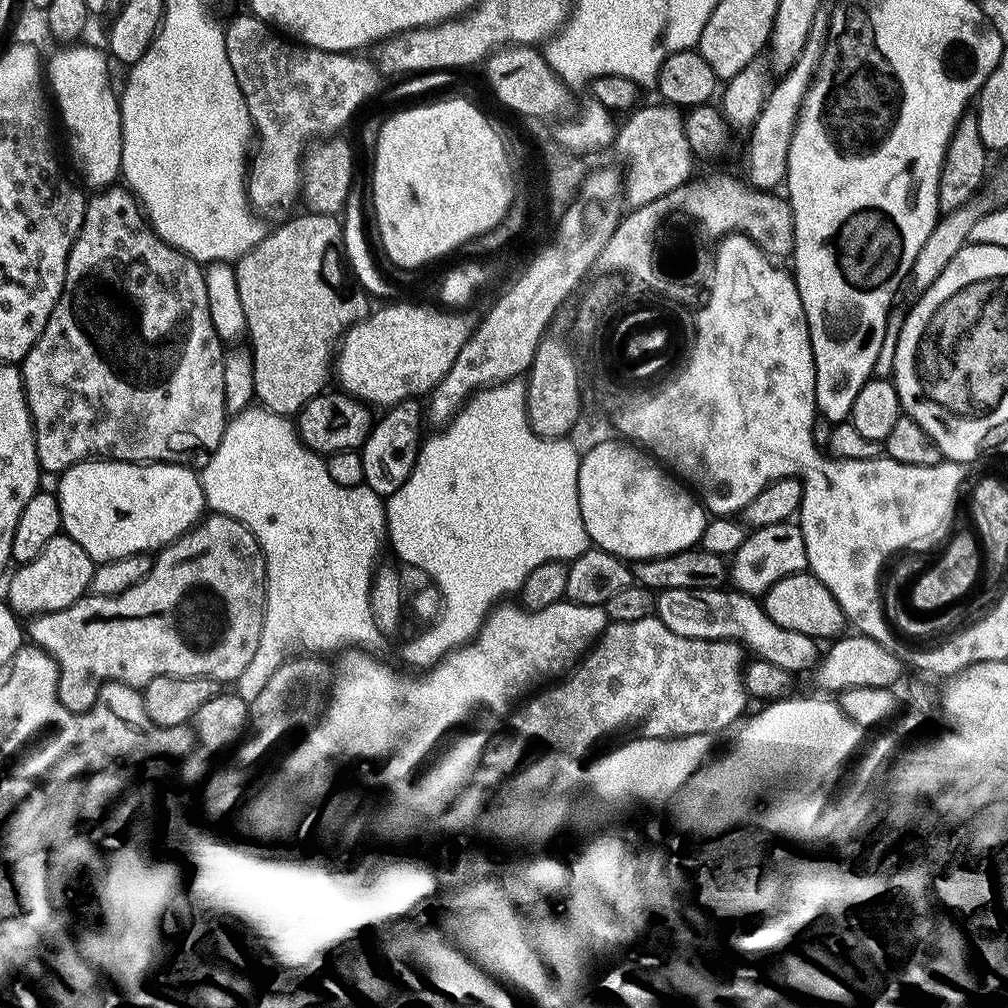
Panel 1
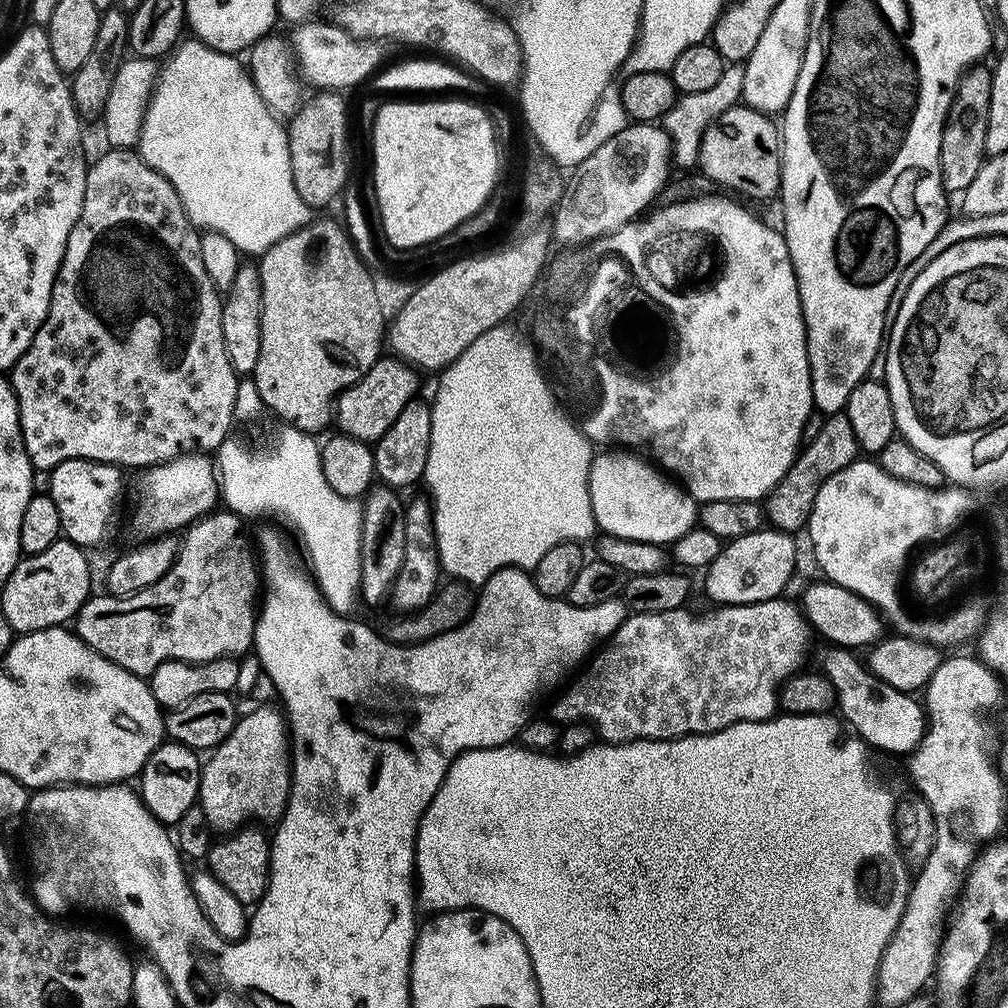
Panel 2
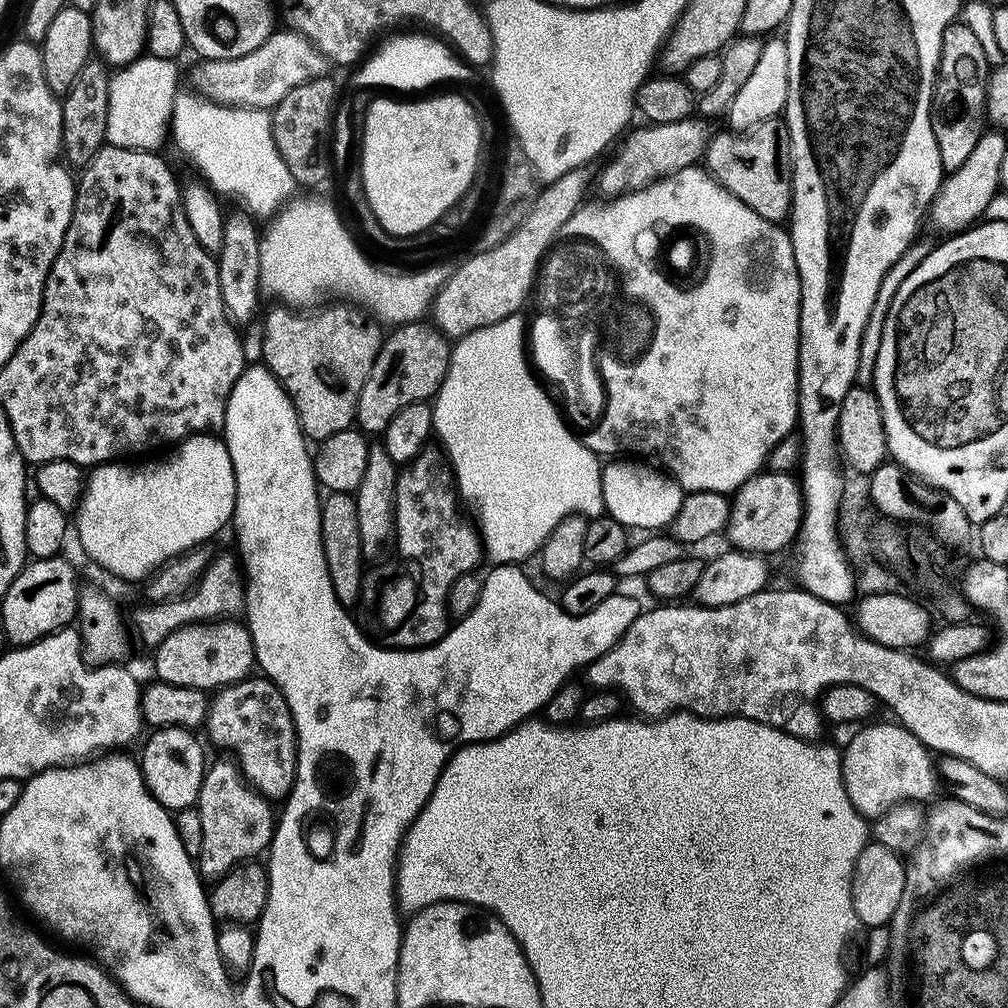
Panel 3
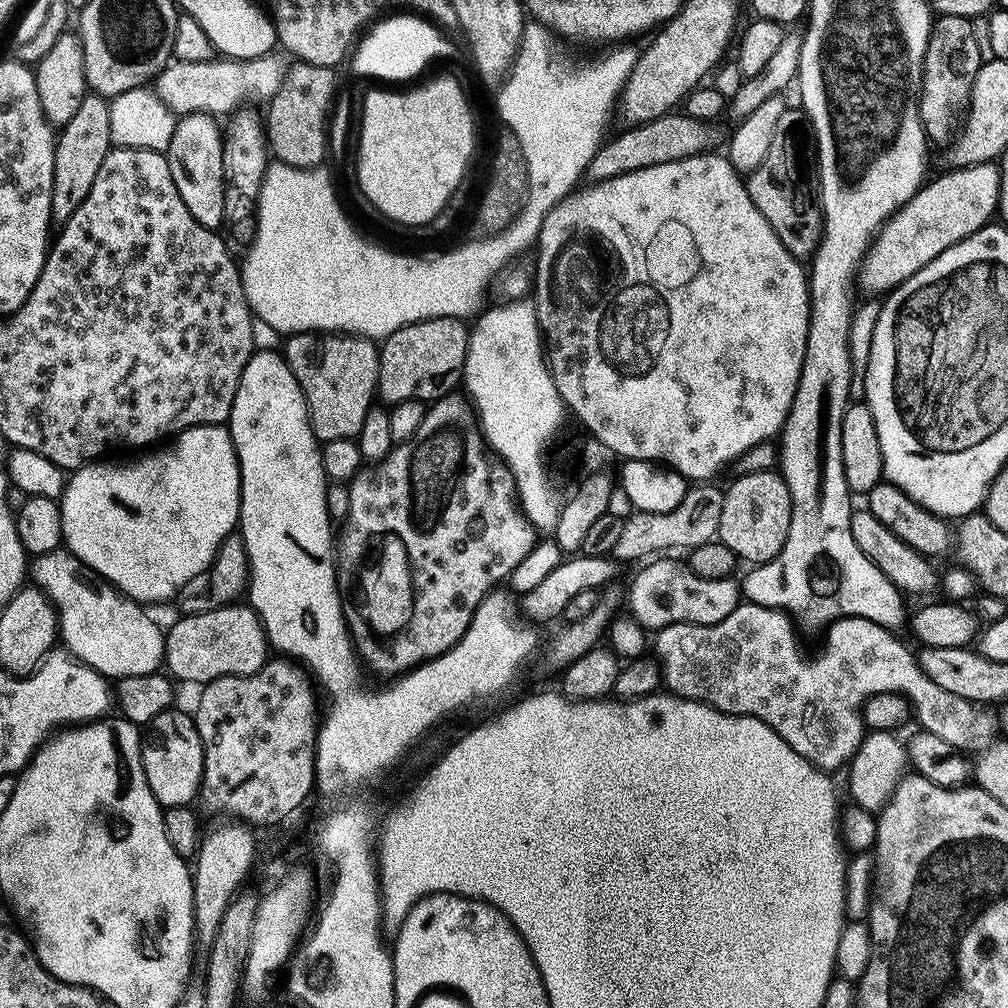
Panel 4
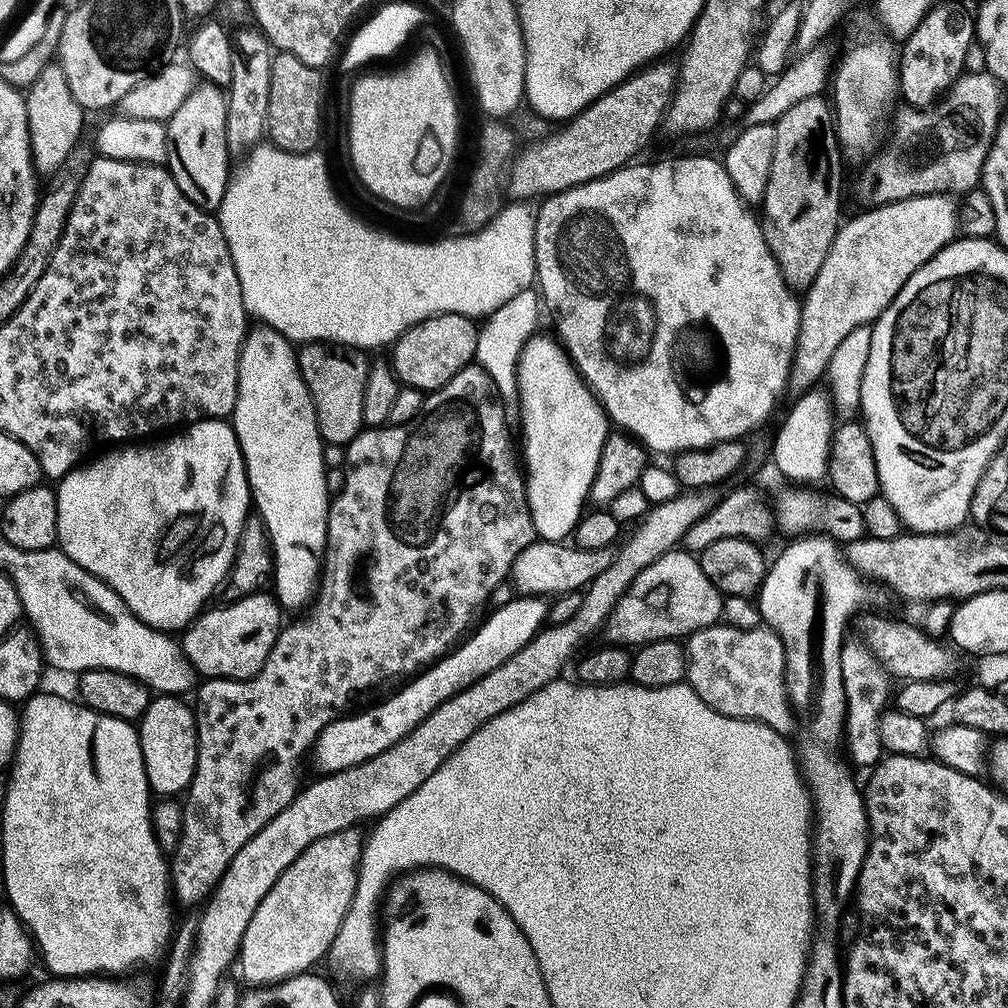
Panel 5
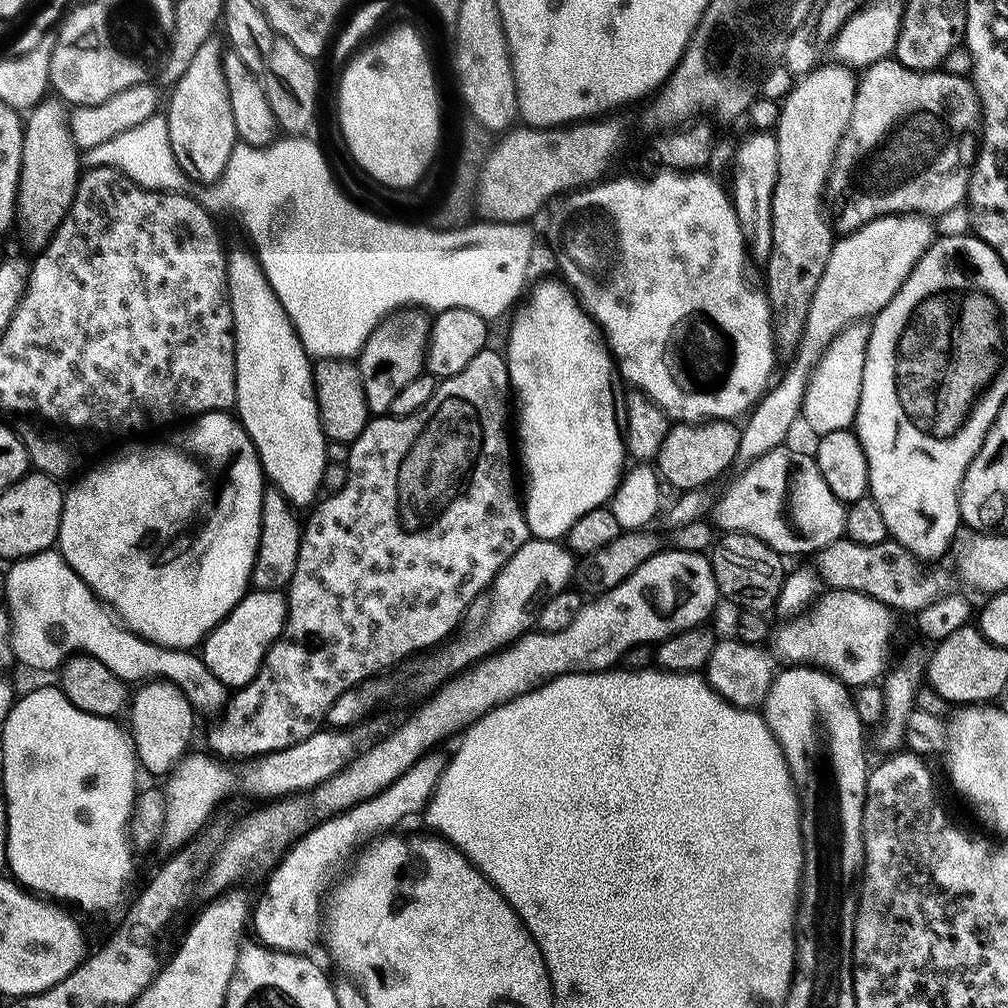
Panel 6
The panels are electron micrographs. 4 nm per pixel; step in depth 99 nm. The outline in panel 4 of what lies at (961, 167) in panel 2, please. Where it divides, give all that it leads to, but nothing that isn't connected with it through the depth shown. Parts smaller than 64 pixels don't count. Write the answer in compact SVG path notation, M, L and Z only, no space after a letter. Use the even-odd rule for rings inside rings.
M937 15L926 46L924 81L920 87L920 121L933 145L947 146L956 139L972 107L974 80L981 63L973 21Z

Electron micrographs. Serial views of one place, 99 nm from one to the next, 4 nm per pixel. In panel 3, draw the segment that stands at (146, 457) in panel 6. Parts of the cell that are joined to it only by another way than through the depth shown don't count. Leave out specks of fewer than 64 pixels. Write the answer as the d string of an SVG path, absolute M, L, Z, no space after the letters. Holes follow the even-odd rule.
M197 434L190 436L186 440L181 440L171 449L169 456L164 456L161 460L152 460L149 464L136 464L140 462L109 462L91 469L87 473L86 483L82 488L82 495L78 507L74 512L74 532L80 535L80 544L84 547L84 552L100 568L105 568L108 572L113 572L116 576L121 576L124 580L147 581L148 577L157 568L163 568L169 560L175 560L178 556L183 556L186 552L199 549L200 544L207 542L211 536L216 536L224 527L229 527L232 519L232 511L236 508L236 479L234 478L234 466L230 462L228 447L223 439L216 434Z

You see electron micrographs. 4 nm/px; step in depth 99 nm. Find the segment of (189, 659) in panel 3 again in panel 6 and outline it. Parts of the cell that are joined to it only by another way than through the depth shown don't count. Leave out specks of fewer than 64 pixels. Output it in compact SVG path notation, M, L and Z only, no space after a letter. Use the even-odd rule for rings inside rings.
M253 589L245 593L231 614L212 629L202 642L201 656L207 668L225 687L244 687L255 678L261 662L280 637L288 619L287 595L279 589Z

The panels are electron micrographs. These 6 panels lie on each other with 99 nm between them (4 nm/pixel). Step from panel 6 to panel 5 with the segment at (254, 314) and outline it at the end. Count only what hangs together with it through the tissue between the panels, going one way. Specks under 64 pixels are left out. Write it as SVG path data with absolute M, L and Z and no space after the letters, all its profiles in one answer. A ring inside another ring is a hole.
M267 326L253 327L245 336L240 351L236 408L230 417L244 455L250 500L272 543L272 580L276 584L274 596L284 610L303 609L317 591L328 533L330 503L323 462L325 443L320 439L314 402L306 382L300 376L296 353L293 341L278 334L278 330Z

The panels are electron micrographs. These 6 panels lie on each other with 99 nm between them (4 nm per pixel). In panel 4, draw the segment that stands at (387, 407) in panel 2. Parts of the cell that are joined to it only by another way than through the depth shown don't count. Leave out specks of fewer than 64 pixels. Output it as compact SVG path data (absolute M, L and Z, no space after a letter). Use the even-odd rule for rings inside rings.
M439 316L407 324L384 337L379 345L380 369L376 383L379 399L391 406L407 400L431 402L449 395L464 374L469 331L469 325L461 317Z

